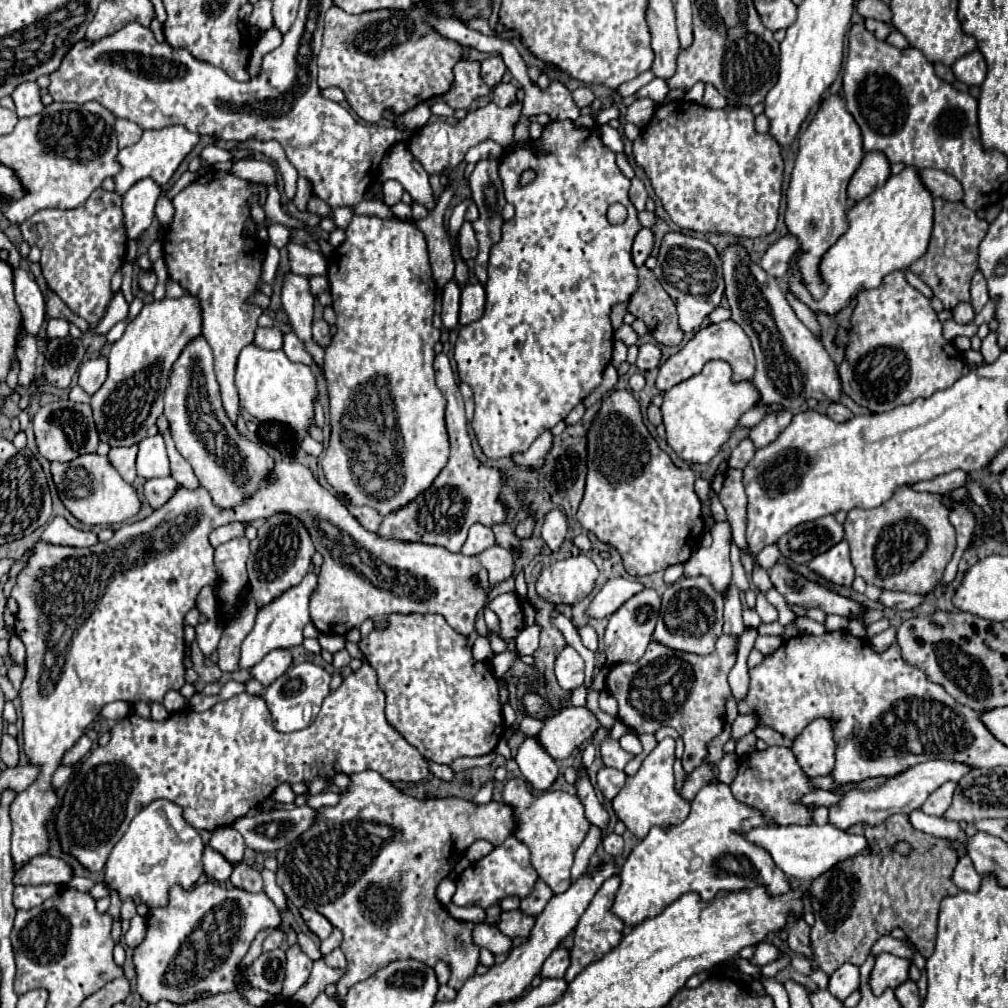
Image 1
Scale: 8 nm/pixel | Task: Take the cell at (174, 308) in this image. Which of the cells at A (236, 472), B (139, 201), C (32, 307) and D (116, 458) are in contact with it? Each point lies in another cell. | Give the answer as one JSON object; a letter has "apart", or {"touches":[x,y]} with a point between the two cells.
{"A":{"touches":[171,369]},"B":"apart","C":"apart","D":{"touches":[125,446]}}

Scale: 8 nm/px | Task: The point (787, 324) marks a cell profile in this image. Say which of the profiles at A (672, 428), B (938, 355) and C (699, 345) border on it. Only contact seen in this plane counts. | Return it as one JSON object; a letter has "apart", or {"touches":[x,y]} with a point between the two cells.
{"A":{"touches":[757,390]},"B":{"touches":[840,378]},"C":{"touches":[750,343]}}

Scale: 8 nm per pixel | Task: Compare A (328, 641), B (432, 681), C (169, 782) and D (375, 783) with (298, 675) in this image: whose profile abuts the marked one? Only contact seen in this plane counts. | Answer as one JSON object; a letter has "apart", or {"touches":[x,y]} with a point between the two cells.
{"A":"apart","B":"apart","C":{"touches":[294,730]},"D":"apart"}

